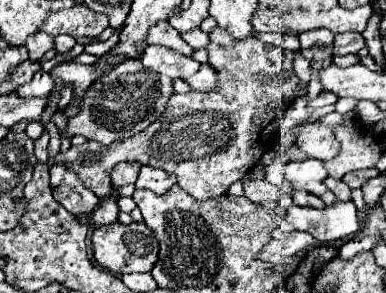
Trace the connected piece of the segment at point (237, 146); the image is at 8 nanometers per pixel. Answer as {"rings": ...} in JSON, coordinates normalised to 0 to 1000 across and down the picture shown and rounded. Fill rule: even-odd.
{"rings":[[[557,92],[541,126],[541,222],[562,242],[562,290],[552,311],[448,317],[427,386],[396,420],[402,454],[365,447],[360,461],[298,481],[282,502],[225,481],[168,522],[148,522],[142,549],[179,556],[215,625],[256,672],[288,666],[288,577],[298,556],[319,549],[358,549],[365,563],[453,590],[464,631],[516,686],[583,666],[598,625],[630,611],[640,584],[676,549],[681,447],[707,447],[718,481],[733,386],[769,331],[795,324],[795,297],[775,304],[775,263],[759,249],[759,174],[676,147],[666,126],[609,140],[567,92]],[[744,222],[754,222],[754,263],[744,263],[744,276],[702,276],[702,290],[681,276],[687,256],[723,263],[733,235],[749,235]]]}

